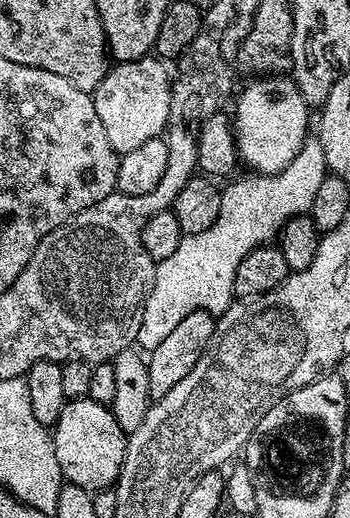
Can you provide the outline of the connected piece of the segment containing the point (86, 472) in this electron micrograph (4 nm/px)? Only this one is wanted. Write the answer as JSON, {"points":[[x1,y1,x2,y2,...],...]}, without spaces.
{"points":[[89,398,69,401,58,421,52,425,52,435,56,446,56,462,60,462,65,483,80,486,92,494,117,484,128,434,119,426,118,419,107,405]]}

